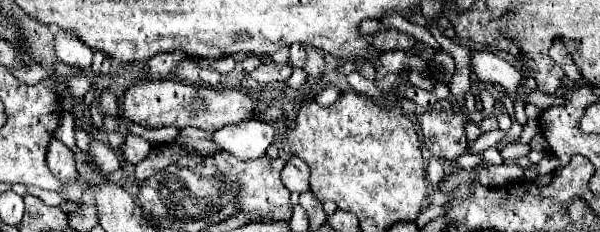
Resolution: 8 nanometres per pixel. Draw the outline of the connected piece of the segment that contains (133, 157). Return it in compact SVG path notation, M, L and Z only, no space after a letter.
M129 133L125 137L125 143L123 143L123 159L127 163L131 163L131 165L137 165L149 153L149 149L151 149L151 143L149 141L145 141L139 135Z

